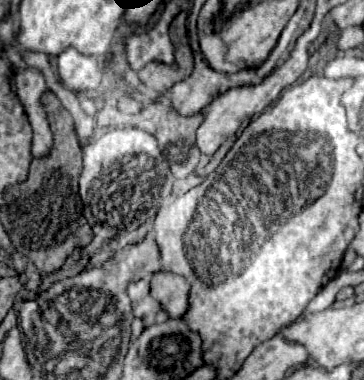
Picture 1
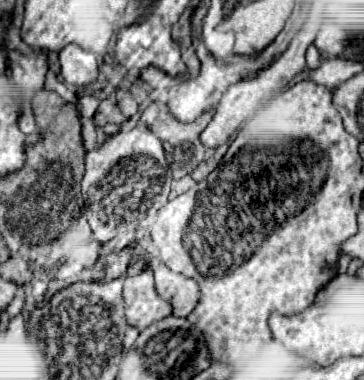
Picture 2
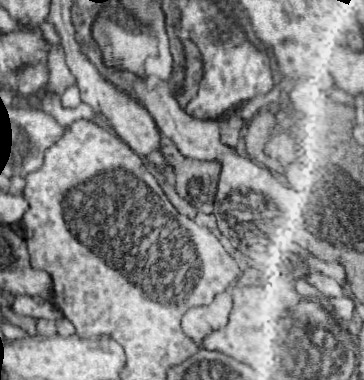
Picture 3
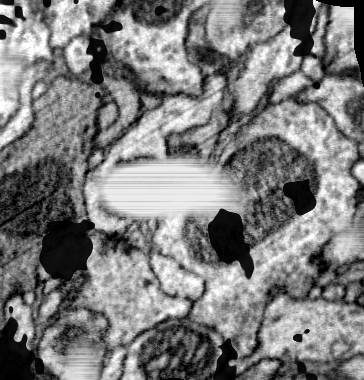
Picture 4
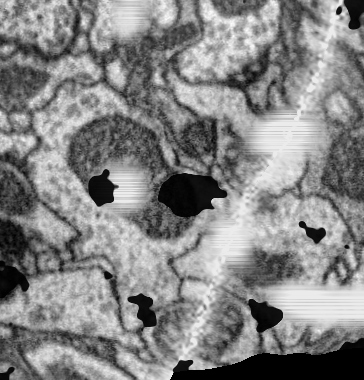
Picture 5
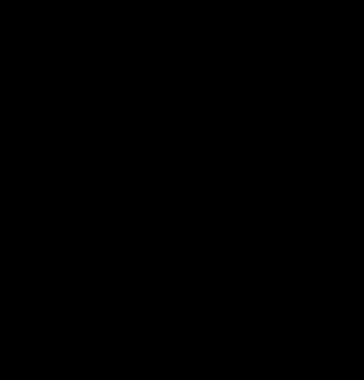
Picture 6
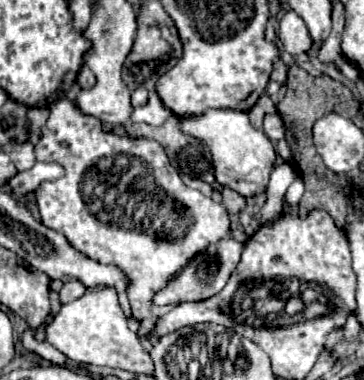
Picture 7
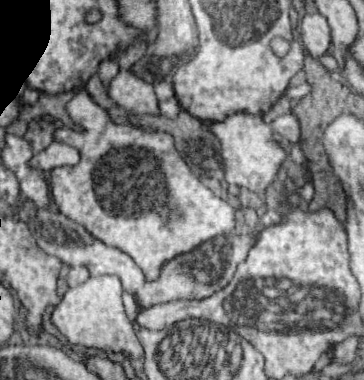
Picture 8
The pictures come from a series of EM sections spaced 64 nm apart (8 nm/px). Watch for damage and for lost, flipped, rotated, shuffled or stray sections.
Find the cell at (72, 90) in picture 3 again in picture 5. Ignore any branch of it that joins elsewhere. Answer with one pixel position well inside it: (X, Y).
(81, 44)

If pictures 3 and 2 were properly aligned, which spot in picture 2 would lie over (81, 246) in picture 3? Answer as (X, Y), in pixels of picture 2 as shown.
(303, 212)

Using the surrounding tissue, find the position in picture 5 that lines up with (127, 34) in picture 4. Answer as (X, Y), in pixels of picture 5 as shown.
(264, 18)

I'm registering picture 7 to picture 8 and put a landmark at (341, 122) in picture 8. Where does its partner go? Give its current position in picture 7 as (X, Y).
(325, 115)

